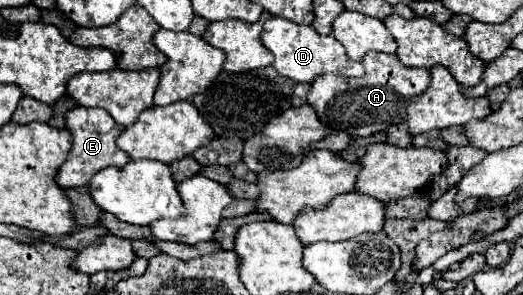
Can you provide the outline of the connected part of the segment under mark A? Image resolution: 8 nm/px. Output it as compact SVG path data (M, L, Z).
M371 51L363 57L363 65L365 75L357 81L357 87L351 89L351 83L347 85L347 79L339 79L339 75L319 75L311 81L311 91L307 93L307 103L319 113L319 121L351 137L367 137L375 131L385 131L389 125L403 123L407 103L423 93L431 81L429 69L405 67L395 55L387 53Z

